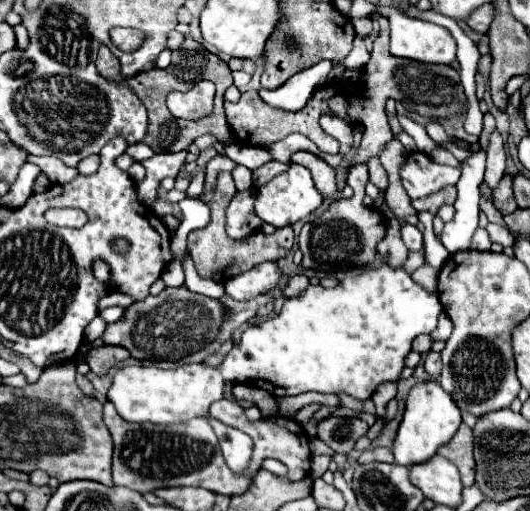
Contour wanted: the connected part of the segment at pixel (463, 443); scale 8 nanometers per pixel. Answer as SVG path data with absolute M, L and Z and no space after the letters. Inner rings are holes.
M464 423L456 431L456 435L450 439L450 443L446 443L438 451L442 457L446 457L458 467L464 487L474 485L474 477L476 477L476 463L474 463L472 451L474 451L474 435L472 435L472 429Z

